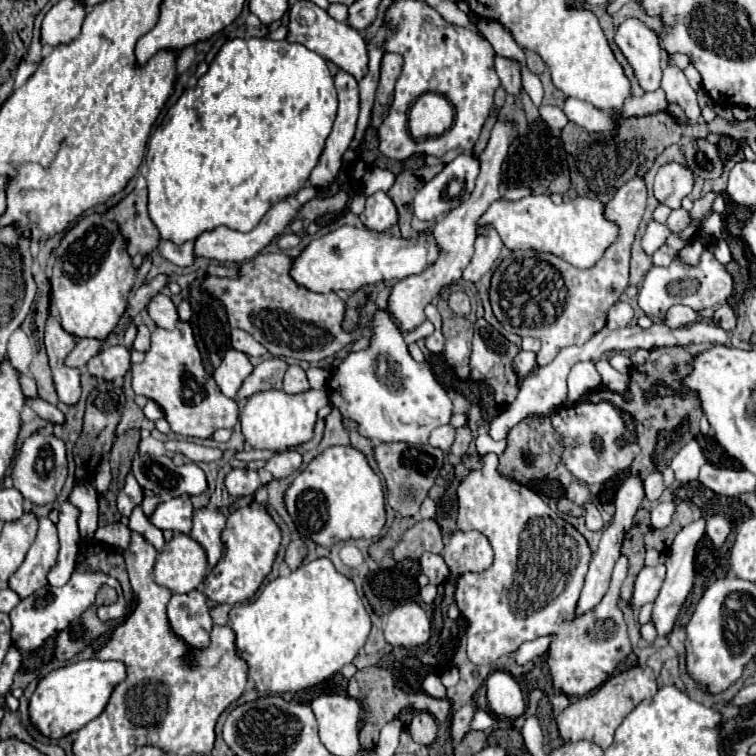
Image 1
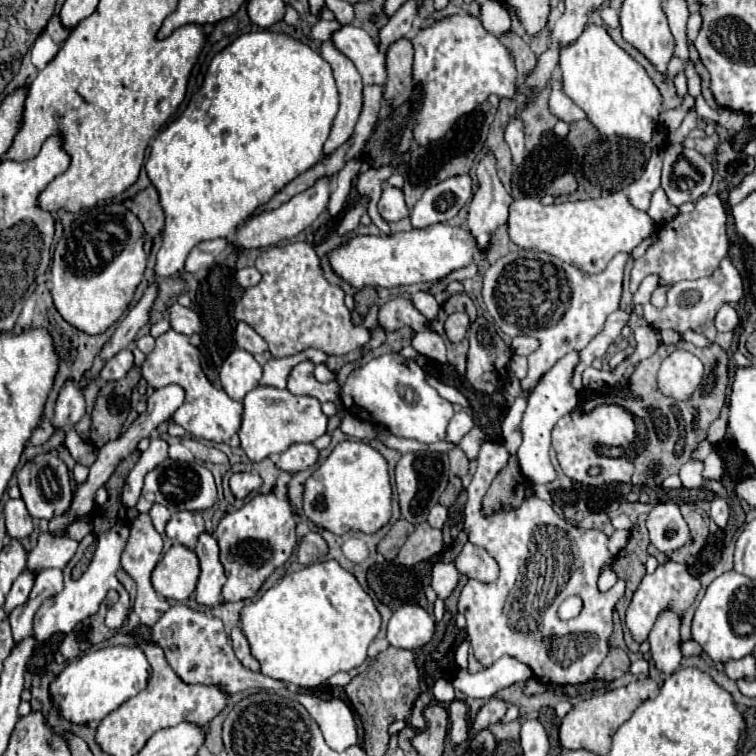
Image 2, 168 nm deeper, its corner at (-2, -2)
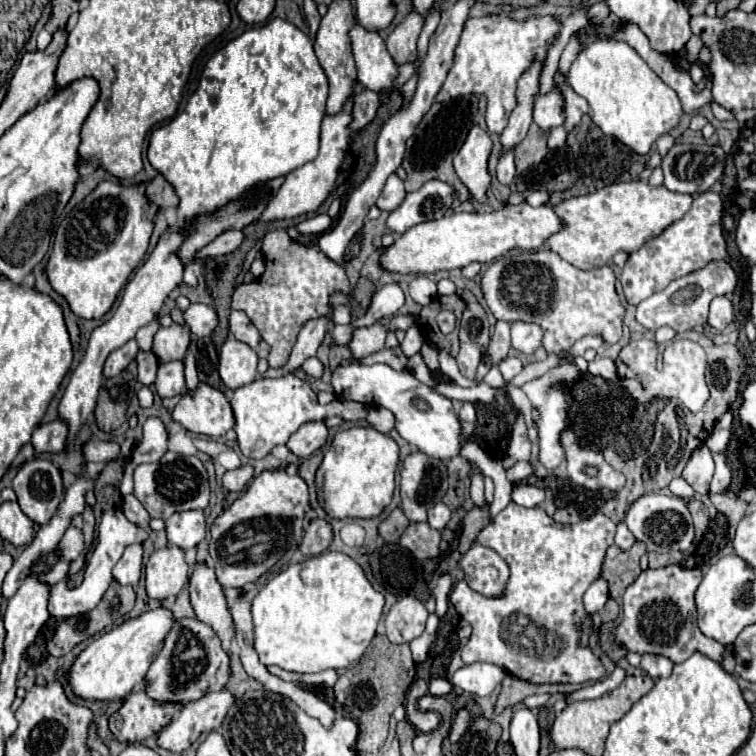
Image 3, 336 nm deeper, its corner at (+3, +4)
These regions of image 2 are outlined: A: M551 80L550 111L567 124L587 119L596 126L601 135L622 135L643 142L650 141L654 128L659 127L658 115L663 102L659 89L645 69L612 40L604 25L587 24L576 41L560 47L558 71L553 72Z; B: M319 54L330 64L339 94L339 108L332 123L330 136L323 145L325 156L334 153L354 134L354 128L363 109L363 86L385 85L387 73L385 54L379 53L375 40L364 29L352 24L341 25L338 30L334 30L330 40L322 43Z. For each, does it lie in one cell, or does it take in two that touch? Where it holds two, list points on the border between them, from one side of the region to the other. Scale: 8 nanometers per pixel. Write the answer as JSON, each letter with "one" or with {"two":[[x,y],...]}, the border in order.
{"A":{"two":[[558,70],[561,88],[585,112],[587,118]]},"B":{"two":[[331,40],[353,64],[360,75],[363,85]]}}

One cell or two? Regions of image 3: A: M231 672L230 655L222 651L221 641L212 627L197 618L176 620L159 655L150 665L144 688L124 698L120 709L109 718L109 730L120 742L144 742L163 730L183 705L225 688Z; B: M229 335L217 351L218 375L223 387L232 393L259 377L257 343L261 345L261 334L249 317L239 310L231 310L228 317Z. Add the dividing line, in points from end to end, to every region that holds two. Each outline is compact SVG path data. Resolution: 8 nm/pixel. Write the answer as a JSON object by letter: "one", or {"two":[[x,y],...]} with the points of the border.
{"A":{"two":[[144,688],[145,692],[158,702],[178,703],[181,706]]},"B":{"two":[[229,333],[243,342],[256,349]]}}

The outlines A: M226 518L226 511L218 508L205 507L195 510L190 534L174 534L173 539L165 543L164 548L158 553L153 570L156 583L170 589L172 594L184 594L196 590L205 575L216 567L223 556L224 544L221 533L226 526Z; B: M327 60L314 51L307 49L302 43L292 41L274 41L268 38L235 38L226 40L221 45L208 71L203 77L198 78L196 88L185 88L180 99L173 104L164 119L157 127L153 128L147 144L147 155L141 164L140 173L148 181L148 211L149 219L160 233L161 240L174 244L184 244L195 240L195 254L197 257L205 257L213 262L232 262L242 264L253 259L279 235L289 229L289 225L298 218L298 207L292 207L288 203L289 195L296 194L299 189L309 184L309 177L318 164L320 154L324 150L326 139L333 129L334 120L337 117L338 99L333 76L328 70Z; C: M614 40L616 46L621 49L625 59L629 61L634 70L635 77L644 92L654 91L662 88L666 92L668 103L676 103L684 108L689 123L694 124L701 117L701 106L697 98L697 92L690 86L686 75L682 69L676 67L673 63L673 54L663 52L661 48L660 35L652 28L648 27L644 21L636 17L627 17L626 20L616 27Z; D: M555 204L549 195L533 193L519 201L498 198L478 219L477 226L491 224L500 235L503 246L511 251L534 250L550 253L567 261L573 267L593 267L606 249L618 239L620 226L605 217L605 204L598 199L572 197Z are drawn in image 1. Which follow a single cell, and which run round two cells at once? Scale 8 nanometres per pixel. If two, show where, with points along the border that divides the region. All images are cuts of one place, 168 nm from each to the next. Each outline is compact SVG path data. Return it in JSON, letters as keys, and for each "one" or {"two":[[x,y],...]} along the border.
{"A":{"two":[[188,534],[203,548],[209,569]]},"B":{"two":[[286,199],[276,202],[249,231],[221,225],[202,232],[194,239]]},"C":{"two":[[664,53],[661,62],[661,87]]},"D":"one"}

